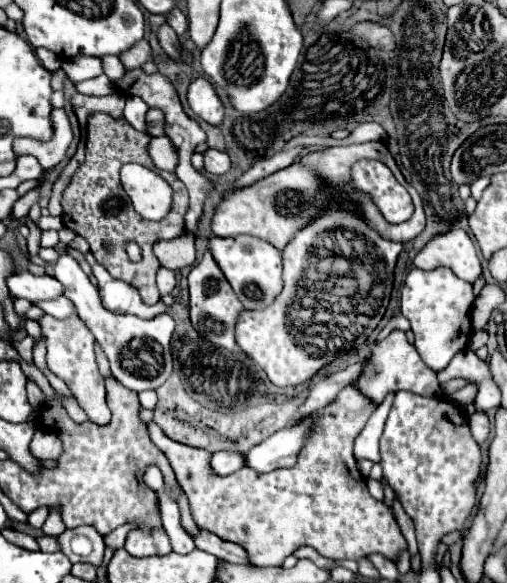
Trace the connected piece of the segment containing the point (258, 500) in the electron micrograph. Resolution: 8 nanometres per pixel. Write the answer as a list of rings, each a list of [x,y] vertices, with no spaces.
[[[347,385],[347,387],[337,395],[337,399],[335,399],[333,403],[329,403],[329,405],[323,409],[323,417],[319,419],[319,423],[317,423],[313,435],[305,441],[305,445],[303,445],[303,449],[301,449],[301,453],[299,453],[297,465],[291,467],[291,469],[275,469],[275,471],[271,471],[271,473],[255,473],[255,469],[243,467],[243,469],[239,469],[237,473],[231,473],[231,475],[227,475],[227,477],[215,477],[215,473],[211,473],[211,453],[209,453],[209,451],[199,449],[199,447],[191,447],[191,445],[179,443],[179,441],[173,441],[173,439],[167,437],[153,421],[149,423],[148,431],[153,443],[167,455],[171,467],[175,469],[177,479],[179,479],[179,481],[189,481],[189,497],[193,497],[193,515],[195,515],[195,523],[199,525],[199,529],[209,529],[211,533],[215,533],[215,535],[221,537],[223,541],[233,541],[233,543],[245,547],[245,551],[249,553],[249,559],[251,559],[253,565],[259,565],[259,567],[281,567],[283,559],[285,559],[287,555],[291,555],[299,545],[311,545],[311,547],[317,549],[323,557],[329,557],[329,559],[351,559],[351,561],[359,561],[361,557],[367,557],[367,555],[371,555],[371,553],[379,553],[379,555],[387,557],[389,561],[397,563],[399,555],[401,555],[403,551],[407,551],[407,541],[405,541],[405,537],[403,537],[403,533],[401,533],[401,529],[399,529],[399,525],[397,525],[393,513],[391,513],[391,509],[389,509],[383,501],[377,501],[377,499],[373,499],[373,497],[369,495],[367,485],[365,485],[365,479],[363,479],[363,475],[359,473],[357,461],[355,457],[353,457],[353,441],[355,441],[355,437],[361,433],[361,429],[365,427],[367,419],[369,419],[371,413],[375,411],[375,407],[377,407],[377,405],[371,405],[371,401],[367,401],[367,397],[363,397],[363,393],[359,393],[359,389],[355,389],[355,385]]]

